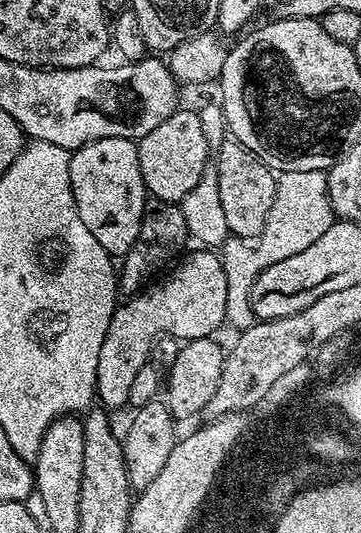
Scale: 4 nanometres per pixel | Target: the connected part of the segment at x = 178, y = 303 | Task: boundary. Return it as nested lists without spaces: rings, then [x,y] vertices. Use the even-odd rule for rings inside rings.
[[[213,249],[197,250],[190,250],[168,274],[140,293],[126,298],[126,303],[114,310],[107,337],[103,337],[103,349],[99,349],[95,395],[102,408],[112,409],[128,404],[134,378],[138,376],[139,369],[150,362],[149,354],[154,354],[155,344],[161,335],[173,335],[178,341],[207,339],[217,326],[225,323],[227,273],[223,273],[220,254]]]

